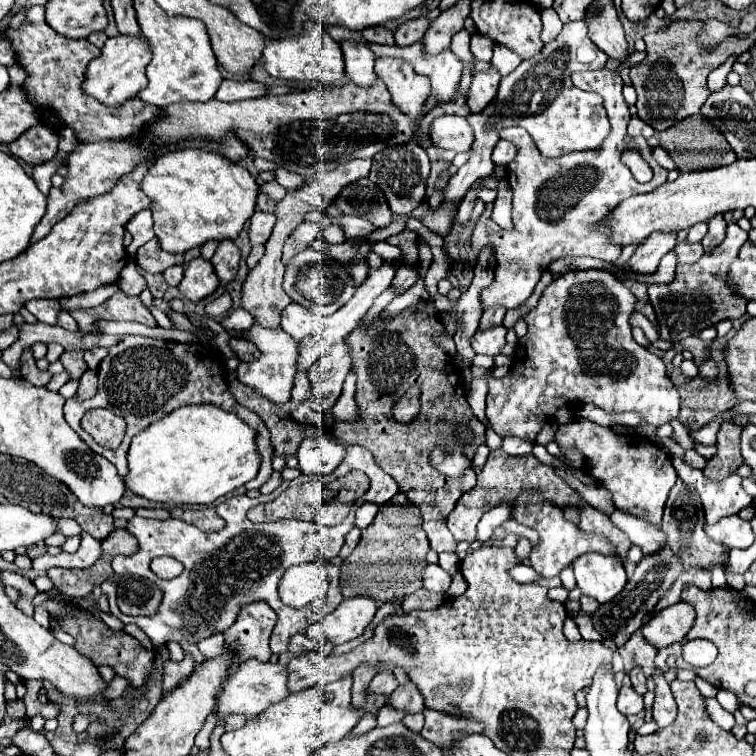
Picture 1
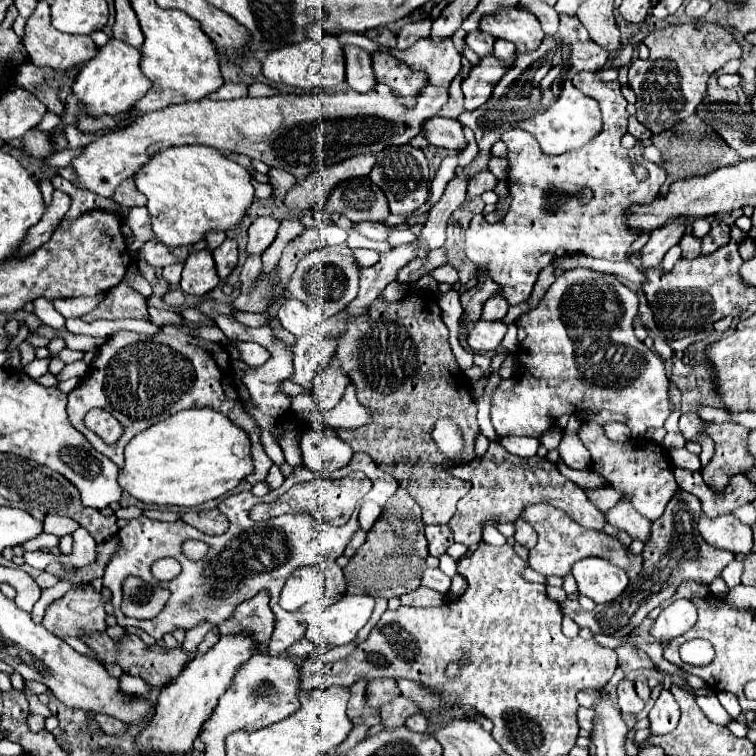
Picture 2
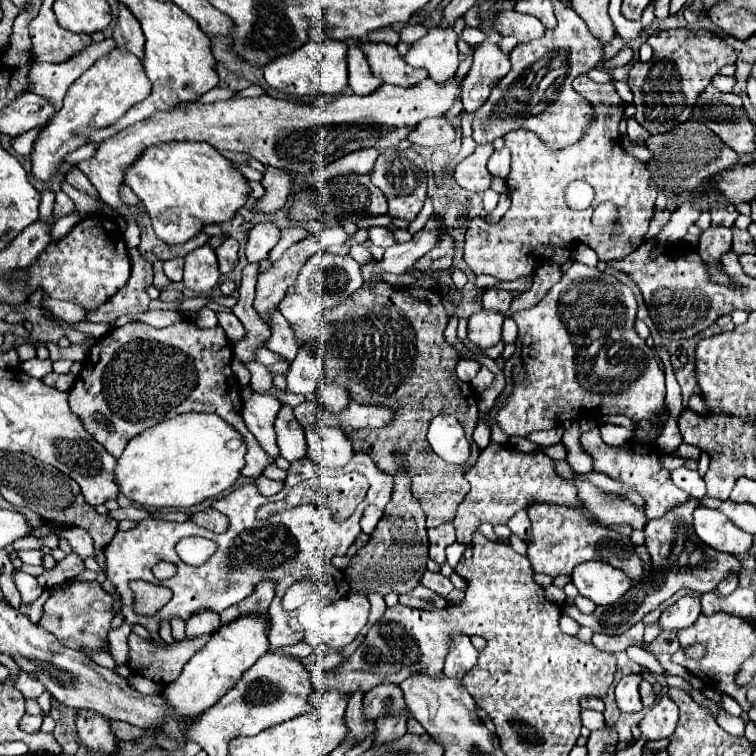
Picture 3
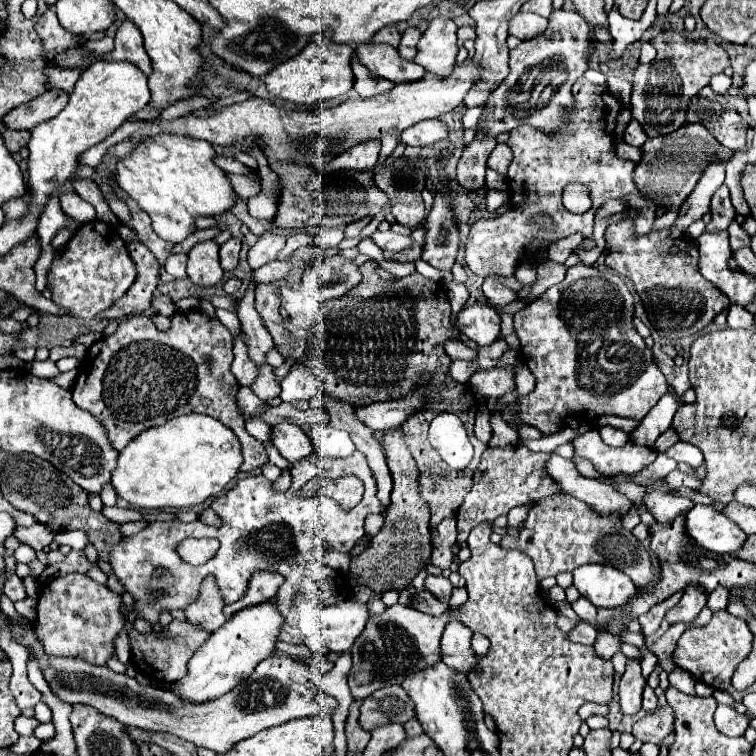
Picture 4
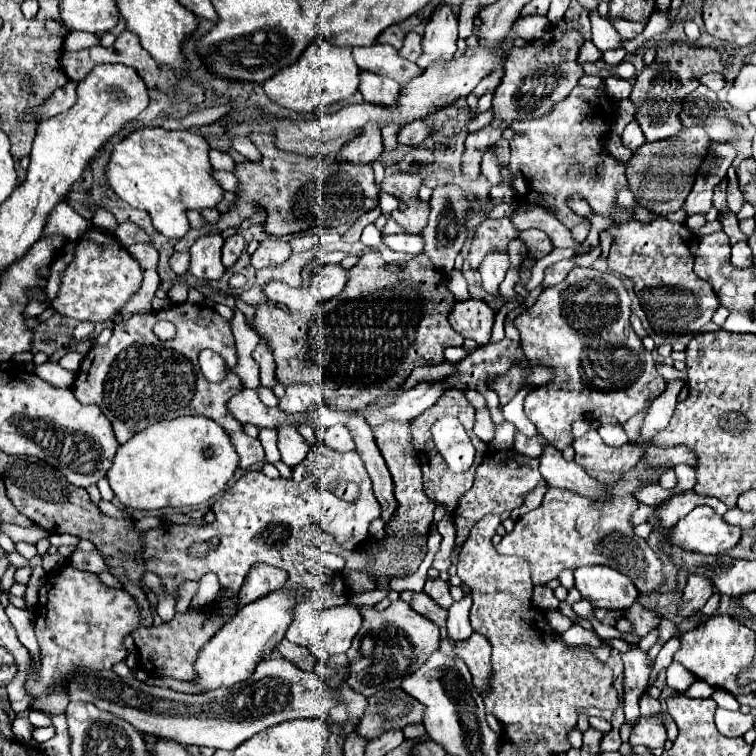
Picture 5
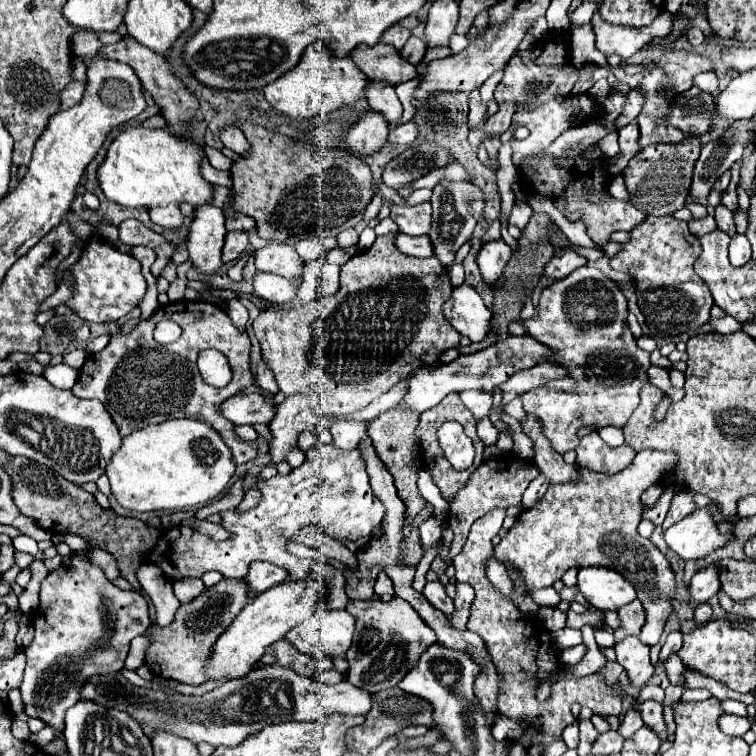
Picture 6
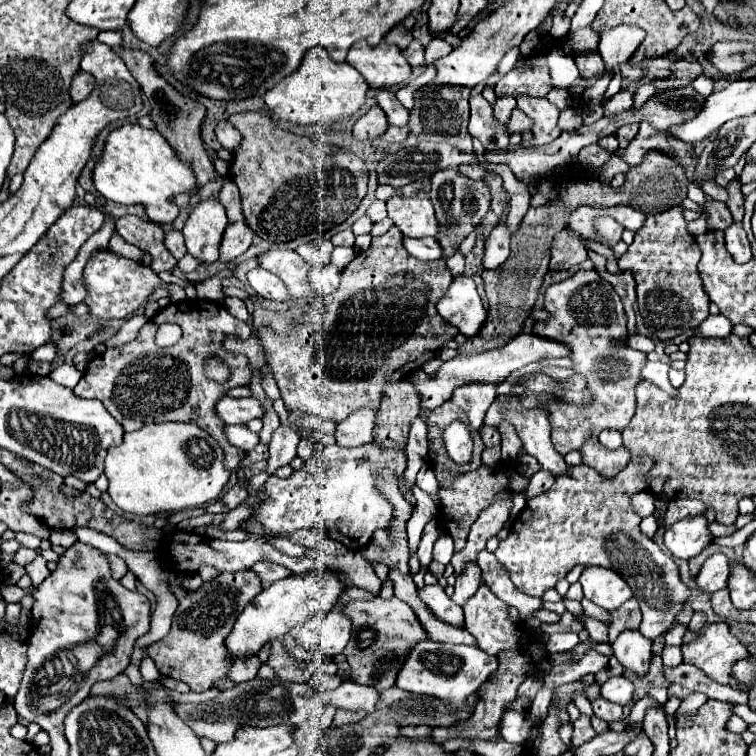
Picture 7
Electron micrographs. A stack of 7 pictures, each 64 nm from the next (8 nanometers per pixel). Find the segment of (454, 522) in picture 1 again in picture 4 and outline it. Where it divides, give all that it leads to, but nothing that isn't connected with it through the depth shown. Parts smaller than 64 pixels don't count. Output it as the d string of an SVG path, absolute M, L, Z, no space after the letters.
M506 446L506 448L488 448L482 454L482 462L474 472L474 486L458 508L458 544L464 546L470 530L480 522L494 522L498 516L508 514L512 508L528 504L532 500L546 498L554 492L560 492L556 482L546 474L544 462L548 454L532 454L524 446Z

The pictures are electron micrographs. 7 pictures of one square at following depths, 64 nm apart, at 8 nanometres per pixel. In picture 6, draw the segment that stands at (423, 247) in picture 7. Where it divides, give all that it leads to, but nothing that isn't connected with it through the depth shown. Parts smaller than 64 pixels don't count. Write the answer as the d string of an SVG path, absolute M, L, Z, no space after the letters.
M400 232L396 244L398 244L398 250L402 250L404 254L410 254L410 256L416 256L416 258L432 258L434 256L432 242L428 240L428 236L412 238L412 236Z

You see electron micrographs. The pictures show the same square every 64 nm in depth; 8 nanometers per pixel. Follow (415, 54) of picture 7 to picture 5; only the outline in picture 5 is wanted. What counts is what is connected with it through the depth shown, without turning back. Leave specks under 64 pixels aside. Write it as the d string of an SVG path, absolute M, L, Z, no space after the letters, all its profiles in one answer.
M408 32L406 40L404 40L404 46L400 48L400 56L410 60L410 62L416 62L420 58L420 40L422 40L420 34Z

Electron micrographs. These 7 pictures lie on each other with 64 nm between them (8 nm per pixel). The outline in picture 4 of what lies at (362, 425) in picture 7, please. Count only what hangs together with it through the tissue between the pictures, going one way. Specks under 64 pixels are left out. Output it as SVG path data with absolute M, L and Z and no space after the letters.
M312 426L310 440L320 458L346 458L354 452L348 432L334 426Z

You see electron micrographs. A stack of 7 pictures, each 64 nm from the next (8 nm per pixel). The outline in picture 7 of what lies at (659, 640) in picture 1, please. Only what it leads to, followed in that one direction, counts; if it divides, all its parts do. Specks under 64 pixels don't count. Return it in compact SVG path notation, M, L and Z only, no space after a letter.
M718 552L718 554L712 554L700 568L698 576L696 576L696 582L698 586L712 594L716 590L722 590L728 586L728 572L730 572L730 562L726 554Z

